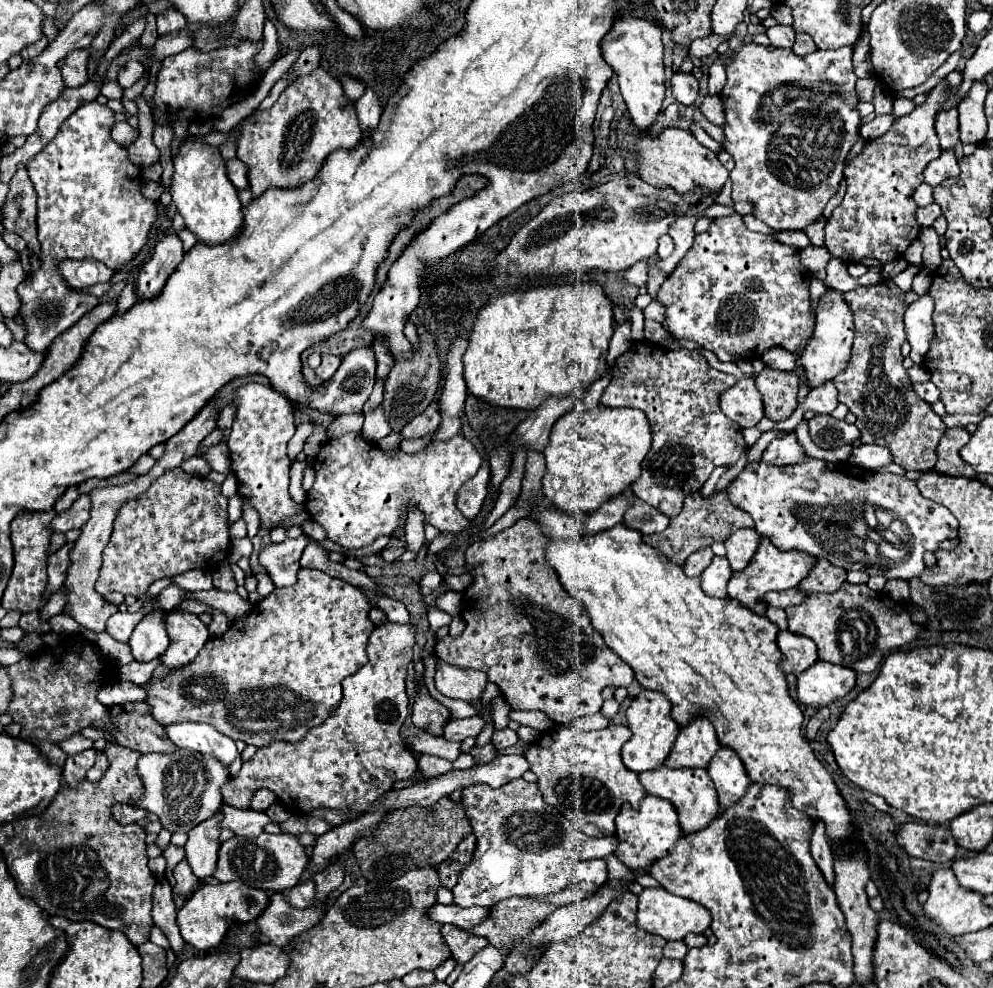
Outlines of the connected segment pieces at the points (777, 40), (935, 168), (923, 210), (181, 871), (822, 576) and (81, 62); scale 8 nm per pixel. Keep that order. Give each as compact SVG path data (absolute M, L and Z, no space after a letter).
M774 25L770 29L766 29L766 35L770 37L770 43L774 47L792 47L794 43L794 29L792 27L784 27L784 25Z
M948 149L948 151L942 151L936 161L928 163L928 167L924 171L924 181L930 187L936 187L944 179L956 177L956 175L960 175L958 161L956 161L956 155L954 155L954 149Z
M930 203L930 205L926 205L926 207L918 207L918 209L916 209L916 221L920 221L922 227L930 227L940 213L942 213L940 207L938 207L936 203Z
M182 859L176 867L174 867L174 879L176 879L176 893L182 897L188 897L192 887L196 885L196 877L192 875L192 869L188 867L188 861Z
M820 557L816 561L814 571L804 581L800 581L798 589L804 595L810 595L810 593L834 593L834 591L838 591L838 587L844 581L846 581L846 571L842 567L830 565L828 559Z
M76 49L64 59L66 63L62 67L62 79L66 87L80 87L88 81L88 75L86 75L88 55L90 53L86 49Z

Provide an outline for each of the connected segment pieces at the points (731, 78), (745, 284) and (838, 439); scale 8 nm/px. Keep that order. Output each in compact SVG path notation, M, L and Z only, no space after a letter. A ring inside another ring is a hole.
M752 41L744 43L740 51L736 51L732 55L732 61L726 63L726 85L720 93L722 99L722 107L724 107L724 151L728 151L734 161L736 167L732 171L732 201L750 201L754 205L754 217L758 217L760 221L764 221L766 225L770 225L776 231L804 231L808 225L816 223L822 217L822 211L828 203L828 199L838 191L840 181L844 177L844 167L846 167L846 155L852 149L852 145L856 143L856 139L860 139L860 125L862 125L862 117L858 113L858 95L854 91L856 85L856 75L852 69L852 47L842 47L836 51L814 51L808 53L804 57L794 55L790 49L768 49L764 45L756 45ZM774 129L780 133L788 133L788 137L776 137Z
M734 213L730 217L720 217L714 219L710 223L710 229L706 233L700 233L694 237L694 245L688 249L688 253L680 259L680 263L676 265L676 269L668 275L668 279L662 283L660 291L658 291L658 299L664 303L666 307L666 321L664 321L664 329L676 337L676 339L688 339L694 341L698 345L702 345L704 349L712 351L720 361L740 361L740 359L756 359L760 357L764 351L768 351L770 347L784 347L788 351L796 351L796 349L804 349L804 345L808 343L808 339L812 337L814 331L814 315L810 311L810 275L804 269L804 265L800 263L800 251L794 247L788 247L780 241L776 241L770 235L762 235L762 233L754 233L750 229L746 229L742 215Z
M816 415L808 421L812 441L822 449L838 449L842 445L850 445L854 439L860 437L856 425L846 421L838 421L830 415Z

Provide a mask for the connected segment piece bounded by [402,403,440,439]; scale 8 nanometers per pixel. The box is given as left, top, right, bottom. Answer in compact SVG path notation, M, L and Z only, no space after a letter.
M432 403L402 429L402 439L406 439L406 437L424 437L430 431L436 431L438 425L440 425L440 413L436 411L436 405Z

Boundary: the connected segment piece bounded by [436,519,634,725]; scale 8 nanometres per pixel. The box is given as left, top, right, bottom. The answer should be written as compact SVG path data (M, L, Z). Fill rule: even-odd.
M520 519L516 521L512 527L496 533L494 537L488 537L488 539L482 539L482 541L476 541L468 547L466 551L466 563L472 563L472 575L474 575L474 583L464 591L462 595L462 619L466 621L466 629L462 635L458 637L442 637L438 639L436 643L436 655L448 663L448 665L454 665L454 667L460 667L460 669L480 669L488 675L488 681L496 683L504 695L504 699L510 703L512 709L538 709L538 711L544 711L556 725L568 725L580 717L586 717L586 715L594 715L602 709L602 689L608 687L608 685L630 685L634 681L634 671L628 667L628 663L624 663L612 649L606 647L604 639L598 635L598 631L590 625L590 619L588 619L588 613L584 611L584 605L580 603L580 599L572 599L572 595L568 595L568 591L564 591L564 587L558 583L558 575L552 567L546 565L546 553L544 553L544 545L546 545L548 537L544 535L542 527L538 527L532 519Z

